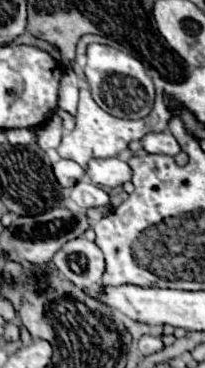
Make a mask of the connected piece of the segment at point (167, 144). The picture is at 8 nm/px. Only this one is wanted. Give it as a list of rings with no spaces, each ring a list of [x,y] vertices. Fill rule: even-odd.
[[[149,132],[141,138],[141,144],[143,144],[145,152],[149,152],[149,154],[175,156],[181,152],[181,146],[171,132]]]

